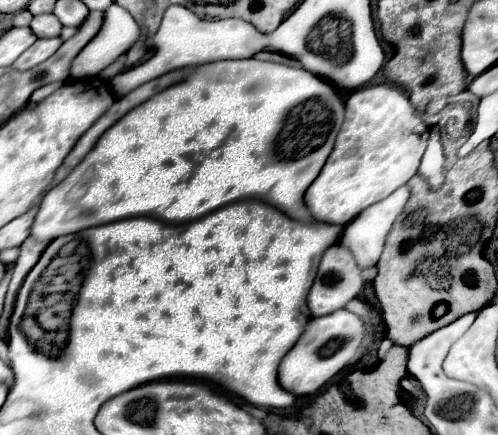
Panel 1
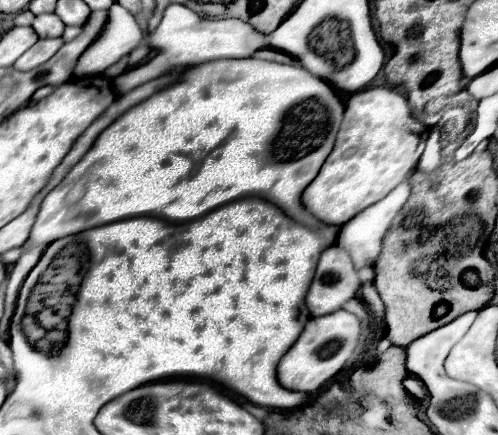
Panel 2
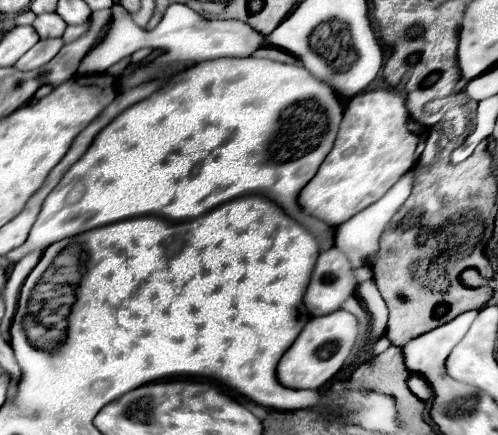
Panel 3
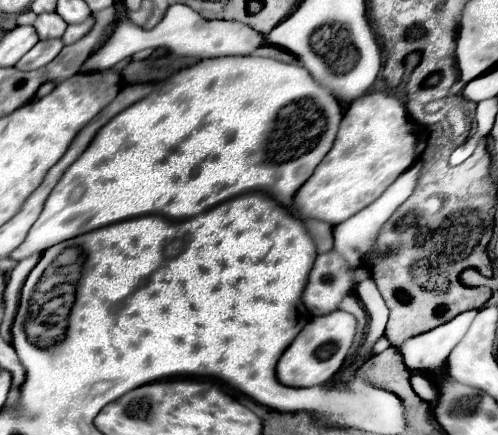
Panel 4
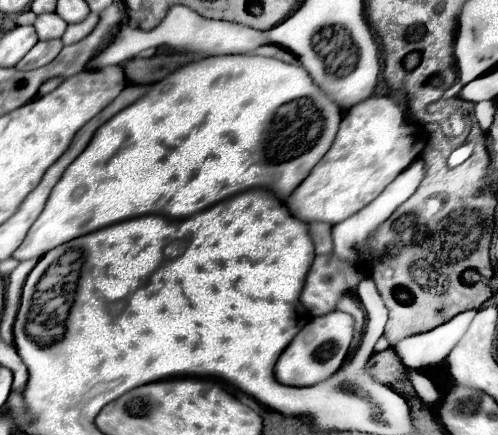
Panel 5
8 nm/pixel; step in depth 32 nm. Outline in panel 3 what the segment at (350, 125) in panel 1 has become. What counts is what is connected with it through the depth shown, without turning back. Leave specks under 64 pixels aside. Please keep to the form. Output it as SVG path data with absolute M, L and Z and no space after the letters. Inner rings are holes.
M370 90L352 98L346 104L334 148L320 164L316 176L300 190L298 206L330 226L340 226L382 198L400 176L414 168L424 150L426 136L428 128L412 120L406 100L398 92Z

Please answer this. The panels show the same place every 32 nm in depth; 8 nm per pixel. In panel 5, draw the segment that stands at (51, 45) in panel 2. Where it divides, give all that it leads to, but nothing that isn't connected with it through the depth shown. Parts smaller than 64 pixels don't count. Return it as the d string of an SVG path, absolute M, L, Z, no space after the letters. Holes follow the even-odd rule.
M50 40L50 42L38 42L34 48L16 64L16 70L34 70L44 64L48 64L58 52L62 50L62 40Z

